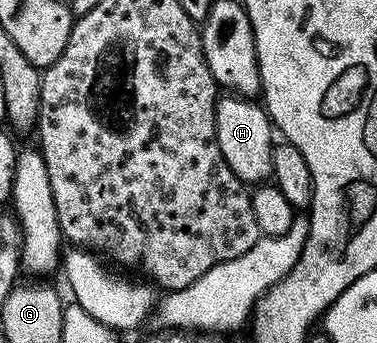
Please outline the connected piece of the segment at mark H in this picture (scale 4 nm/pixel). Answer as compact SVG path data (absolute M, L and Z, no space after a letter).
M236 94L222 95L217 101L217 141L227 166L231 166L231 170L246 185L257 186L272 177L275 129L260 103Z

